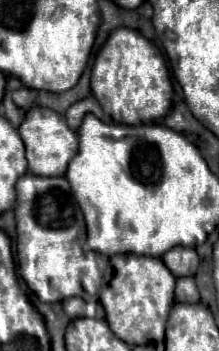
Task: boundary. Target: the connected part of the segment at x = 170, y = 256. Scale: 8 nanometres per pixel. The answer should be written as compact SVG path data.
M176 246L176 248L168 250L162 256L162 260L172 270L174 276L194 276L198 270L198 254L194 248Z

